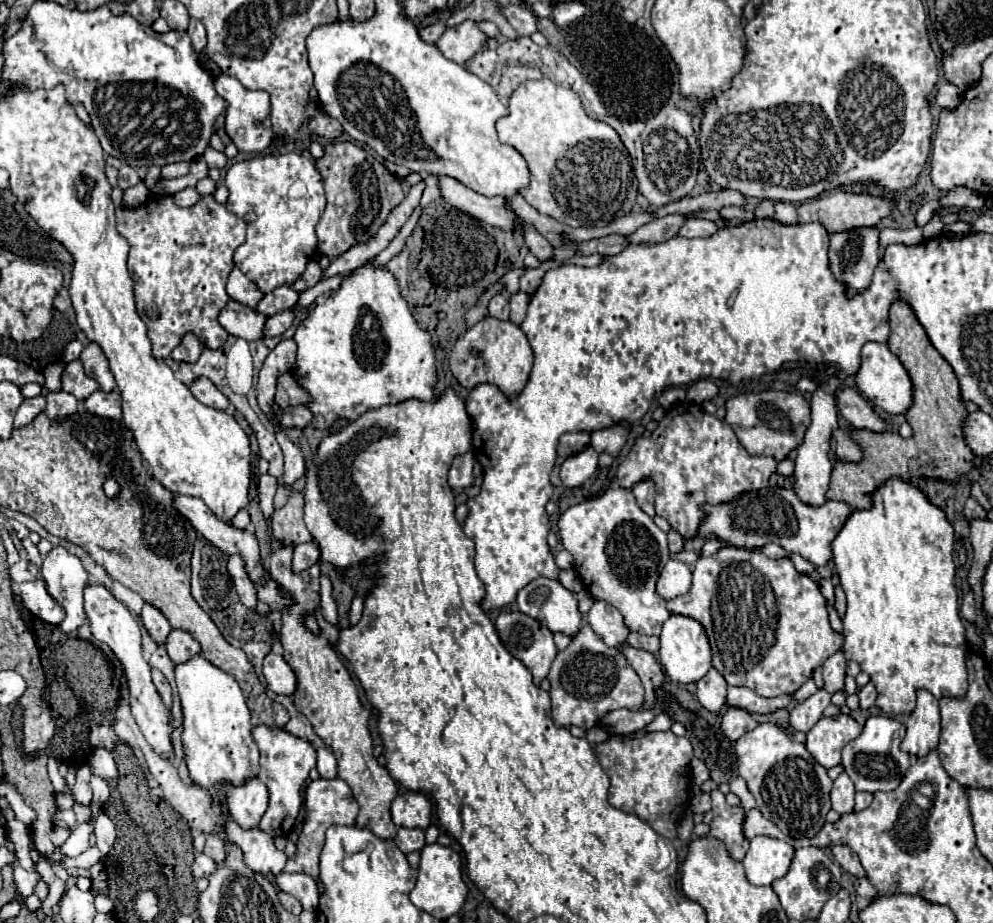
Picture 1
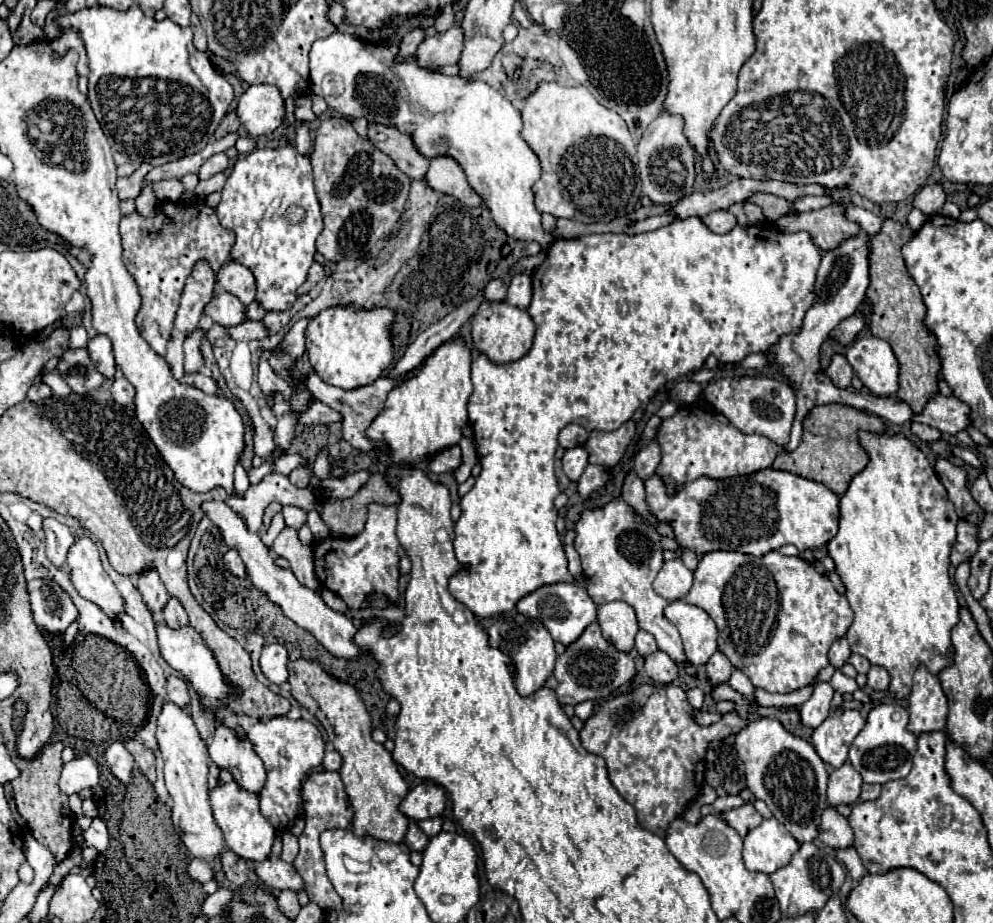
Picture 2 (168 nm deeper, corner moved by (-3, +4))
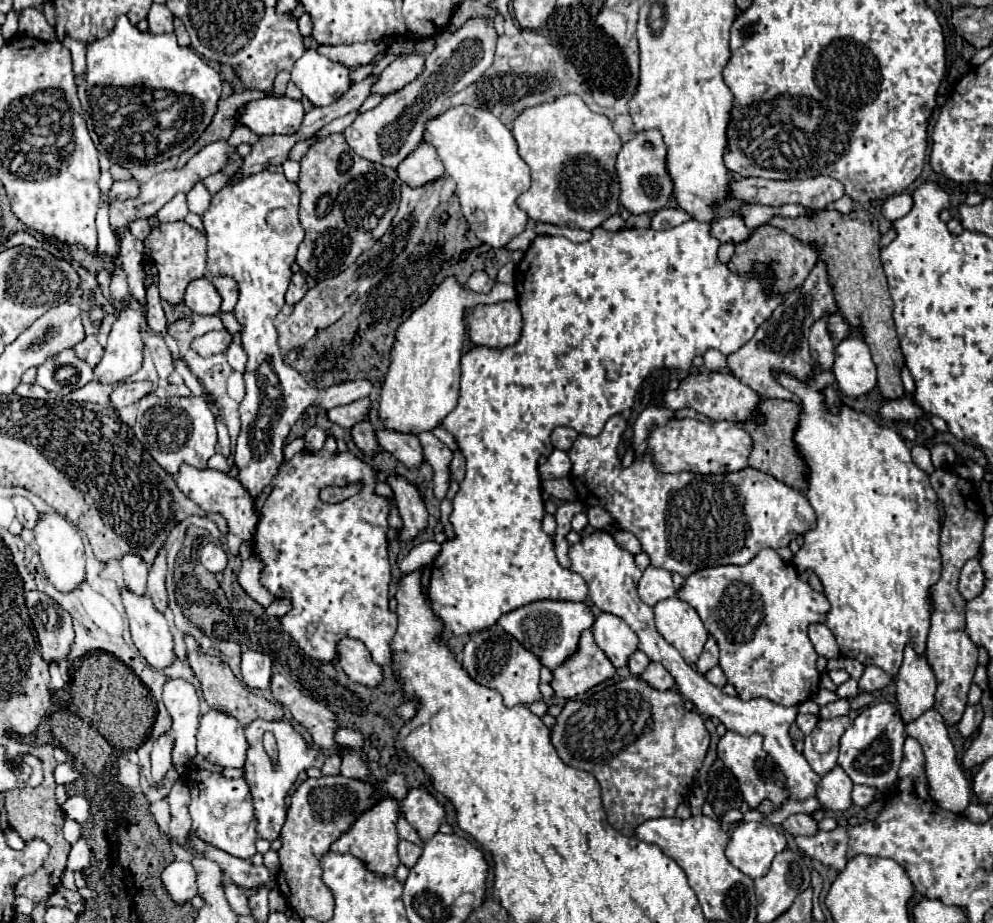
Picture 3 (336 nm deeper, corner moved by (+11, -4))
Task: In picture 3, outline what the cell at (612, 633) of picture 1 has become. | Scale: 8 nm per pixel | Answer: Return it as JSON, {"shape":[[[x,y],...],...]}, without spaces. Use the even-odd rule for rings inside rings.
{"shape":[[[601,613],[593,623],[593,635],[595,643],[603,649],[615,667],[625,667],[629,663],[629,655],[637,651],[637,635],[617,615]]]}

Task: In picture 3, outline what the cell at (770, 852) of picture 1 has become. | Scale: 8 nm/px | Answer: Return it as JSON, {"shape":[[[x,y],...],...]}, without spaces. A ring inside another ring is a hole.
{"shape":[[[743,821],[737,823],[731,833],[727,859],[745,875],[757,879],[769,871],[773,857],[781,853],[785,845],[785,835],[777,827],[759,821]]]}

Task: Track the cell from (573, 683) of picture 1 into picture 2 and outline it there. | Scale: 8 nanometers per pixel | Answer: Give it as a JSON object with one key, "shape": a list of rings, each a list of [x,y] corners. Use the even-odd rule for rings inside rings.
{"shape":[[[591,623],[583,635],[567,645],[565,653],[557,657],[555,663],[555,679],[559,681],[559,687],[555,689],[555,693],[559,695],[559,705],[579,705],[583,701],[599,701],[599,699],[609,699],[613,695],[613,691],[617,691],[619,687],[627,687],[631,685],[633,677],[637,675],[635,663],[629,657],[629,653],[621,653],[617,651],[603,635],[601,635],[601,627],[597,623]]]}

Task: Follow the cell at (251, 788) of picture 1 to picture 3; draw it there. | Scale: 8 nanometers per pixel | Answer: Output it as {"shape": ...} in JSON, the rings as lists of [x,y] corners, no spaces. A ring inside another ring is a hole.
{"shape":[[[211,709],[201,717],[197,731],[197,753],[221,767],[243,767],[245,751],[247,741],[243,735],[243,725],[235,717],[219,709]]]}

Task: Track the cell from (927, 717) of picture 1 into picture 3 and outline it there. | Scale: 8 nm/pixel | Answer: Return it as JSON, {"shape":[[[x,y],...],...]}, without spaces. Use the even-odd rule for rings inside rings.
{"shape":[[[905,647],[903,663],[897,673],[897,701],[905,723],[933,707],[935,689],[937,681],[925,655],[917,655],[913,647]]]}

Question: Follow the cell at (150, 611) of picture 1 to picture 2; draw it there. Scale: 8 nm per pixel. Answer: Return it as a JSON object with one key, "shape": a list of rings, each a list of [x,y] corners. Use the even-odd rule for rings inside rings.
{"shape":[[[155,571],[141,573],[139,579],[137,579],[137,587],[139,587],[141,595],[143,595],[143,603],[147,605],[147,609],[151,613],[163,611],[163,607],[167,605],[169,595],[167,595],[165,585],[161,583],[161,579],[159,579],[159,575]]]}

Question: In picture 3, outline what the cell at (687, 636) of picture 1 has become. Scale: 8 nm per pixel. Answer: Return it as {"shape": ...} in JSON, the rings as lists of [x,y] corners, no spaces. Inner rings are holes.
{"shape":[[[679,597],[659,601],[655,605],[655,627],[689,665],[697,663],[707,641],[707,631],[689,603]]]}

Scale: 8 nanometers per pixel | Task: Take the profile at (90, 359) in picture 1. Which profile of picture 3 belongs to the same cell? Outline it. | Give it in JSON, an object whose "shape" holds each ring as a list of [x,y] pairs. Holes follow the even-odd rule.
{"shape":[[[87,335],[81,343],[75,345],[75,351],[77,351],[77,357],[83,359],[87,365],[95,367],[103,355],[103,347],[101,347],[101,341],[95,337],[95,335]]]}

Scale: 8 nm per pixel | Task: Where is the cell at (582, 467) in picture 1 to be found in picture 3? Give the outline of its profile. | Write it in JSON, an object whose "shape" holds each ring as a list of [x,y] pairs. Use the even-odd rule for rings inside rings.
{"shape":[[[555,449],[549,459],[539,467],[541,479],[559,479],[559,477],[567,477],[571,473],[571,461],[569,455],[565,451]]]}

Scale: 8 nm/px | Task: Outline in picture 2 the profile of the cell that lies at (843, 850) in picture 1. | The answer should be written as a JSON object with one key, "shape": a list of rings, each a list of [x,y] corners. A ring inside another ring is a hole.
{"shape":[[[827,807],[821,817],[821,841],[831,849],[847,849],[853,847],[853,831],[843,815],[839,815],[835,809]]]}

